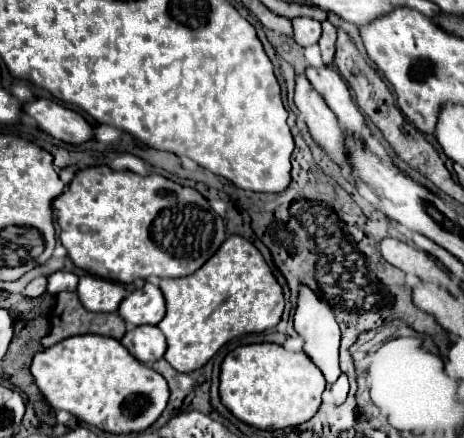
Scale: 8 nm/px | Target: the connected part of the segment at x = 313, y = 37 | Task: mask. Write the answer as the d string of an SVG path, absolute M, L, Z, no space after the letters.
M294 17L292 19L292 27L294 27L294 41L300 47L310 47L316 45L320 39L320 21L310 19L310 17Z

